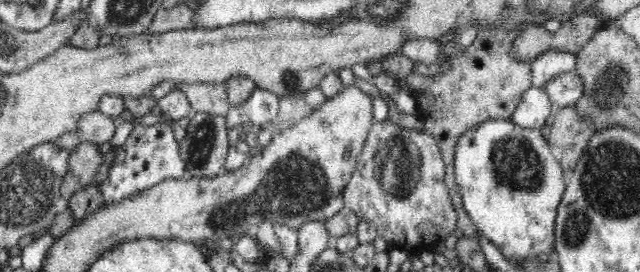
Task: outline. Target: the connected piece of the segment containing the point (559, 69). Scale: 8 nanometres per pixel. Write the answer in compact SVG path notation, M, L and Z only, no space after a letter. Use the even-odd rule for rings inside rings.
M548 49L534 59L531 64L532 85L536 89L544 90L546 83L562 73L575 71L576 54Z

